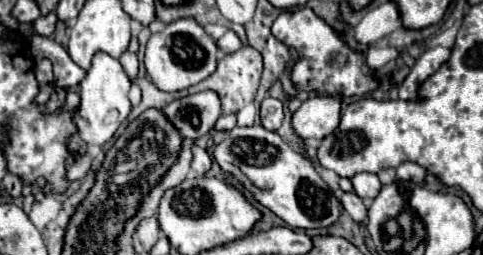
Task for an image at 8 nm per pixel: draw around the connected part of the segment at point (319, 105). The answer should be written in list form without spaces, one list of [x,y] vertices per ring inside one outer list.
[[[317,95],[293,113],[293,131],[301,139],[325,139],[341,121],[341,101],[331,95]]]

